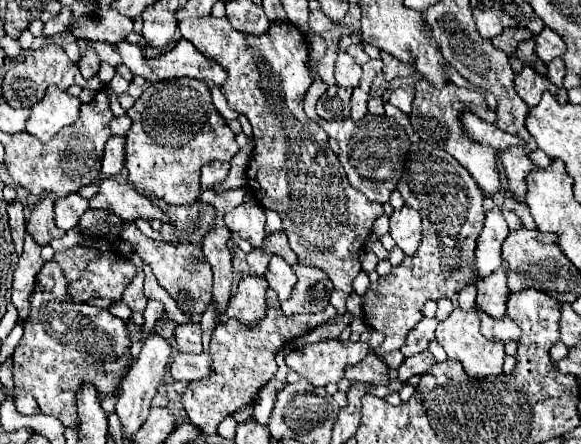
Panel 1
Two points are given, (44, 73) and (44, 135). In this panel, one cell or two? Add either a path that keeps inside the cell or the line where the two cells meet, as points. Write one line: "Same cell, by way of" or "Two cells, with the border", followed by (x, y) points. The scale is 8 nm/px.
Two cells, with the border (30, 110), (33, 106), (35, 106), (36, 103), (39, 103), (44, 98), (45, 92), (47, 91), (48, 87), (56, 86), (60, 89), (67, 90)

